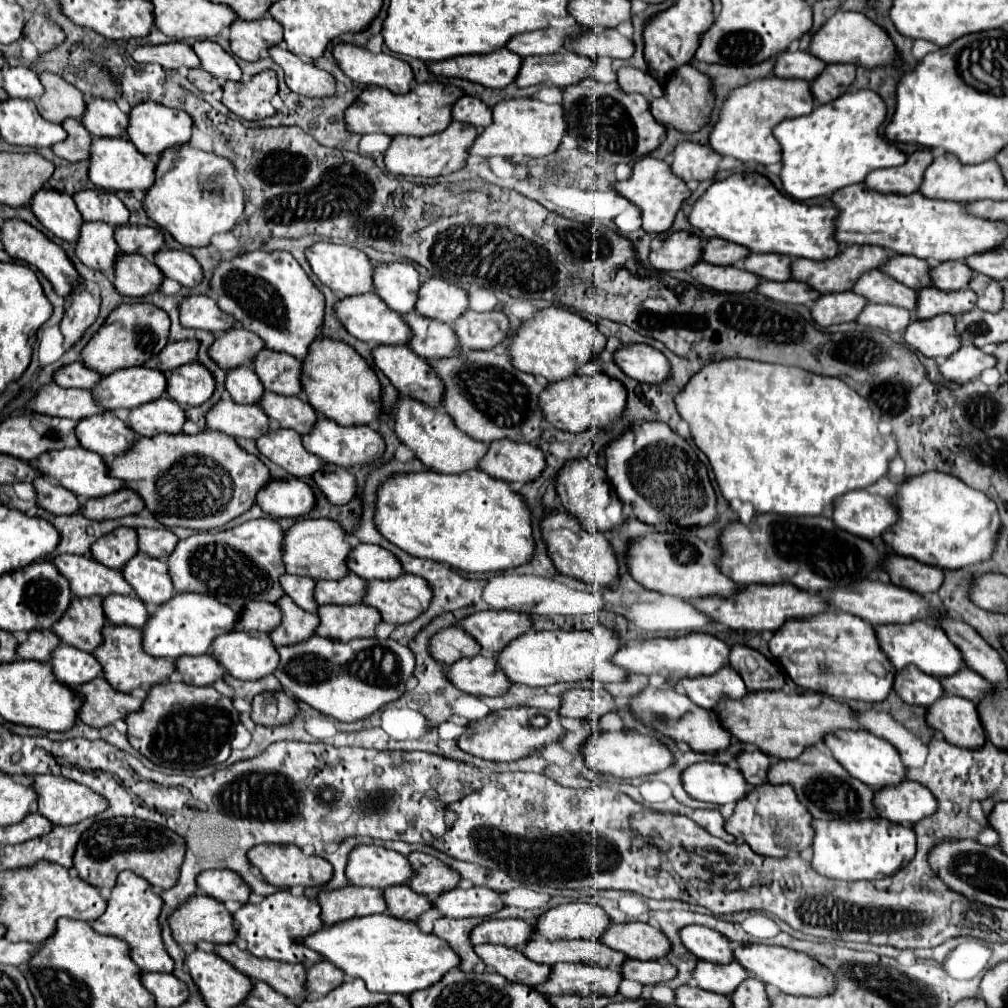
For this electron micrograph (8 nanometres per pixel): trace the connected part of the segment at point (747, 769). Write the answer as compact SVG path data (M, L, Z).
M744 744L744 748L736 754L736 762L750 786L766 782L766 770L770 768L770 758L766 758L766 754L762 754L760 750L752 750L750 744Z

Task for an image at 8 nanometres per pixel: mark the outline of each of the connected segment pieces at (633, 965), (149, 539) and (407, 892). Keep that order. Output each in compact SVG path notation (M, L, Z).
M626 960L622 966L622 976L628 980L636 980L640 984L660 984L668 982L678 974L676 966L668 962L644 962L644 960Z
M136 528L138 534L138 548L148 556L156 556L158 560L168 560L170 552L178 544L178 536L168 528Z
M408 884L388 888L388 890L384 890L384 896L386 896L386 904L388 904L388 914L402 918L402 920L416 922L420 914L424 914L432 908L432 900L414 892Z

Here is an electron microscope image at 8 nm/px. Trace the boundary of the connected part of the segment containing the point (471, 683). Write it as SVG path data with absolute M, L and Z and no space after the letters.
M476 654L472 658L462 658L444 668L444 676L462 692L474 696L500 696L508 690L510 680L498 672L492 656Z

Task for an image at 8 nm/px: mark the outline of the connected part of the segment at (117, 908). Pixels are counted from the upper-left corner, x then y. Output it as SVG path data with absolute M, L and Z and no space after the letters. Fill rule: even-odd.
M126 870L118 876L118 884L112 890L112 898L108 900L106 912L98 918L98 922L92 922L92 928L100 934L116 936L130 944L132 948L132 960L144 970L144 972L172 972L174 960L168 956L164 942L162 942L162 926L158 922L158 916L162 912L162 898L152 890L150 882L142 876Z

